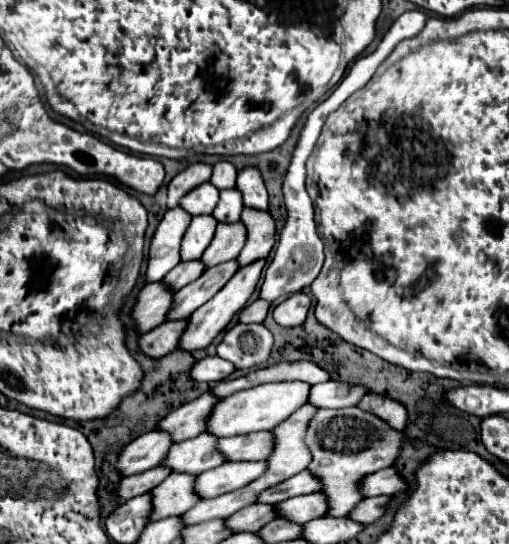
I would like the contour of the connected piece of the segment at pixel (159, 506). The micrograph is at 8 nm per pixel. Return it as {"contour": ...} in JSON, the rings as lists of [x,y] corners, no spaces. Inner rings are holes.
{"contour":[[[169,475],[163,483],[153,487],[149,521],[153,523],[173,515],[183,515],[183,511],[191,509],[197,503],[191,491],[193,481],[195,477],[191,475]]]}

